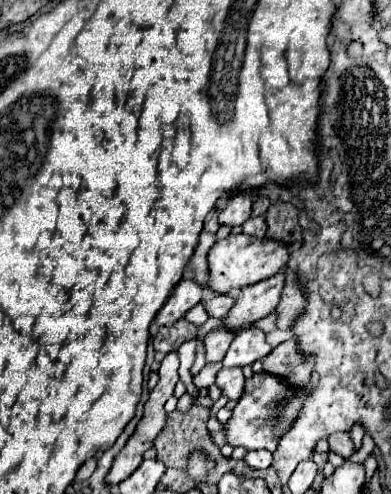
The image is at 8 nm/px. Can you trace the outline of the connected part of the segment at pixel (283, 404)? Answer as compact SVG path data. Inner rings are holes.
M255 372L247 380L245 394L233 408L231 420L225 424L227 442L231 442L233 446L245 446L247 450L265 448L273 452L277 448L277 442L281 440L281 434L285 434L289 426L293 426L293 418L297 418L297 414L301 412L305 398L309 398L309 394L289 384L285 378L269 372Z

